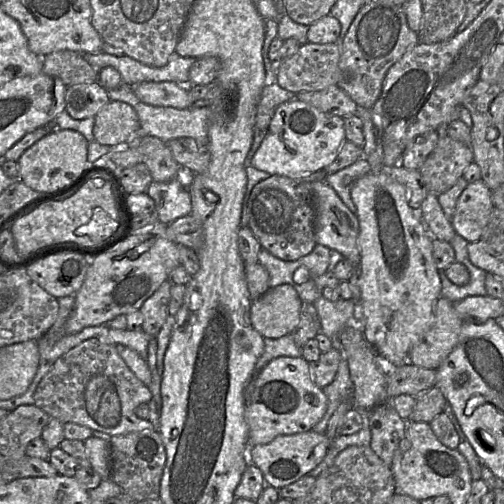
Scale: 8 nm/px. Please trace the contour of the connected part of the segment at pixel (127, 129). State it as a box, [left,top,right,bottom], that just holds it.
[94,100,140,146]

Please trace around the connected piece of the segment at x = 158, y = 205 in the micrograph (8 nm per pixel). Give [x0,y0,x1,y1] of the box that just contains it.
[146,177,191,225]

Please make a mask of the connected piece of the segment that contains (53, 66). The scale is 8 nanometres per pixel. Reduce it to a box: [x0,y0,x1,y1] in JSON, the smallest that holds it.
[43,50,99,87]

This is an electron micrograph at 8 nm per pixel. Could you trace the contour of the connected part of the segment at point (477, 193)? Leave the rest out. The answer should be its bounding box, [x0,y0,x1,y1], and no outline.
[451,180,493,242]

